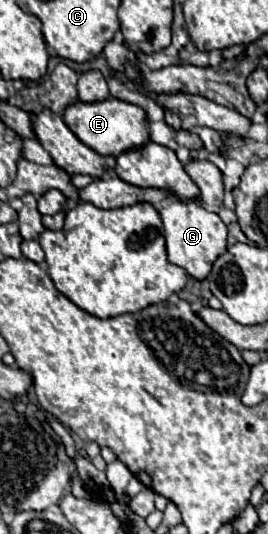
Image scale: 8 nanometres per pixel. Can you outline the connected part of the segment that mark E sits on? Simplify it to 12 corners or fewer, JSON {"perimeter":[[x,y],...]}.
{"perimeter":[[118,98],[74,102],[66,126],[102,156],[150,140],[146,112]]}

